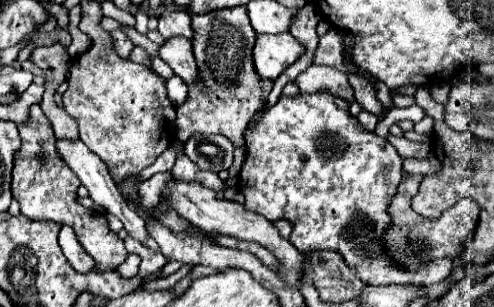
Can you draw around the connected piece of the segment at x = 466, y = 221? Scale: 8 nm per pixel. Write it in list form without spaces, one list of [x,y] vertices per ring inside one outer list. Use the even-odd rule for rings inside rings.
[[[404,176],[402,178],[392,198],[392,204],[388,208],[390,224],[382,232],[384,248],[388,248],[388,252],[396,256],[396,264],[404,264],[404,268],[420,268],[420,264],[428,264],[428,260],[438,260],[438,258],[450,258],[450,260],[462,258],[464,248],[468,246],[468,240],[472,238],[476,224],[478,224],[478,206],[470,198],[456,202],[436,220],[424,218],[418,212],[414,212],[412,196],[416,196],[416,190],[420,188],[422,178],[424,176]]]

